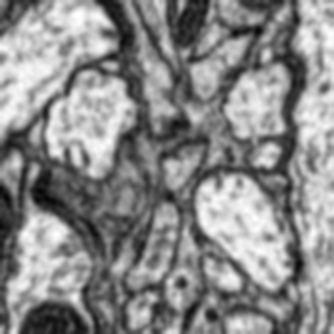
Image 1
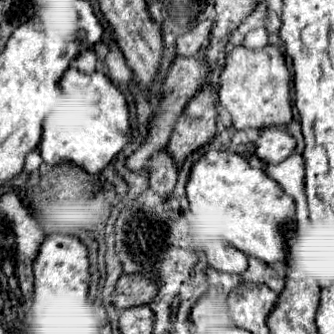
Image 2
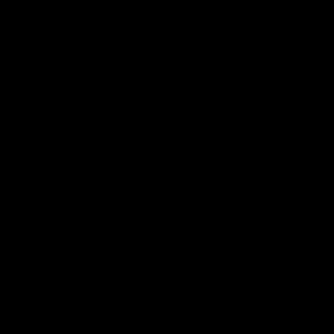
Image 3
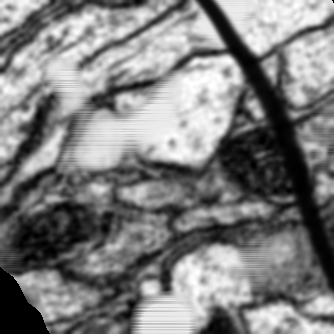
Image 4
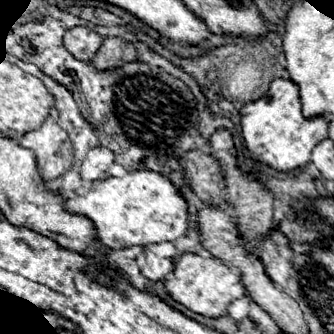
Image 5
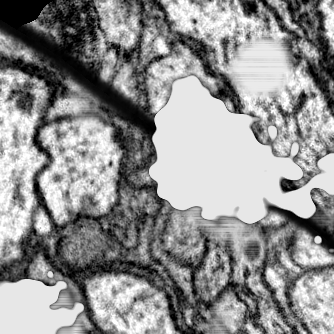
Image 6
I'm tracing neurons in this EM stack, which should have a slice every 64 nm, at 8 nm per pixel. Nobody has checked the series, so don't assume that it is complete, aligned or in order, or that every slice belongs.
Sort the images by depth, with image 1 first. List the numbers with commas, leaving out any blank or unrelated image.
1, 6, 2, 5, 4

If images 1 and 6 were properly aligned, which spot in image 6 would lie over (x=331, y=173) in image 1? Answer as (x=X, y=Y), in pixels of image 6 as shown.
(x=283, y=102)

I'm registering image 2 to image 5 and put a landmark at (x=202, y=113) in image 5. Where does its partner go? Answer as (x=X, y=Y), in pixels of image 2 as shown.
(x=122, y=194)

